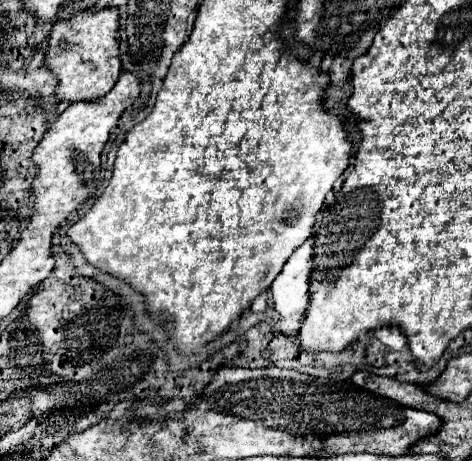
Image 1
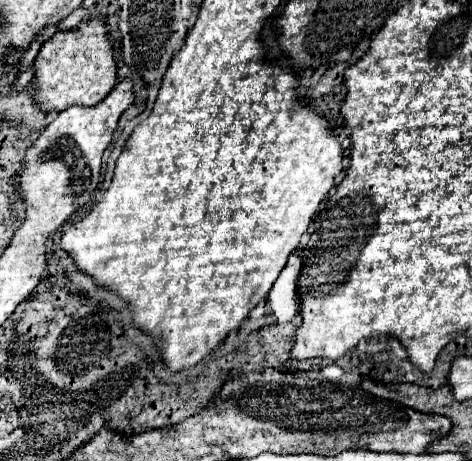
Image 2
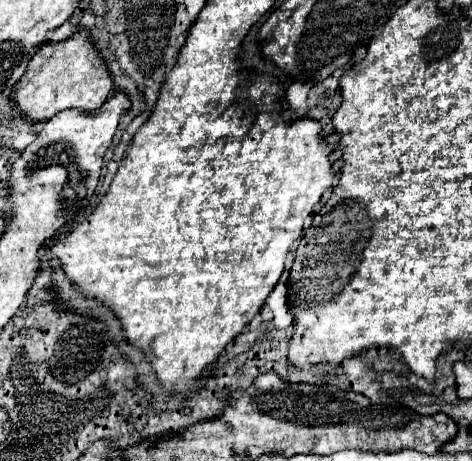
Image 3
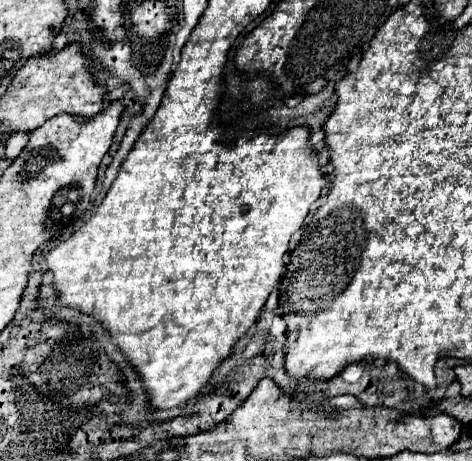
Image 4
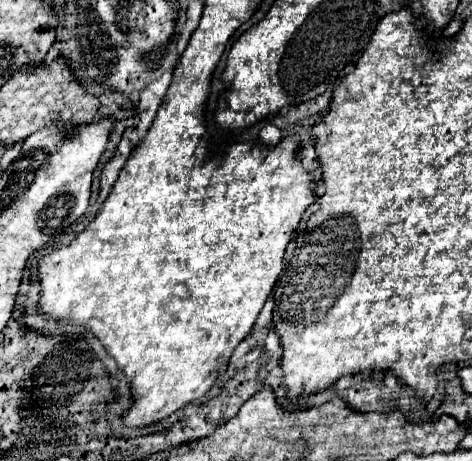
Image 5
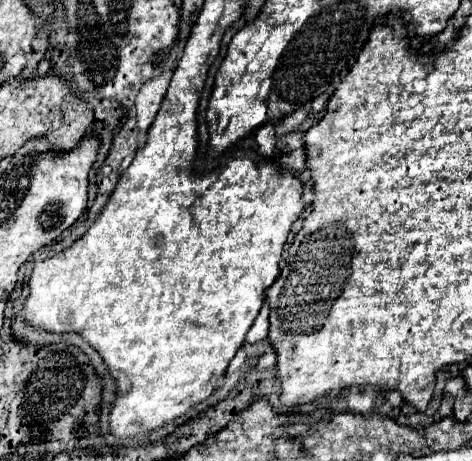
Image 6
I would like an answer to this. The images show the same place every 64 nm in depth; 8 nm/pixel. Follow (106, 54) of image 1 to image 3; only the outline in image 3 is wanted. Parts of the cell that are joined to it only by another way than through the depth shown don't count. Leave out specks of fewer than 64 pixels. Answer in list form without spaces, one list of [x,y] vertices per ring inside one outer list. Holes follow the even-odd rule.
[[[76,32],[64,42],[46,42],[32,56],[26,72],[22,74],[16,90],[12,92],[12,108],[24,114],[32,122],[50,120],[54,114],[66,108],[80,112],[98,110],[112,92],[112,80],[108,70],[102,66],[102,58],[96,48],[88,42],[86,32]]]

